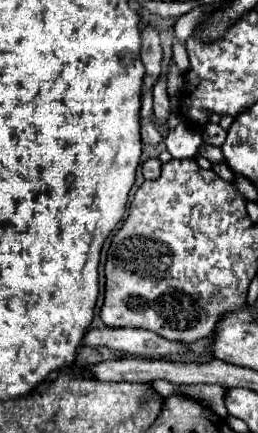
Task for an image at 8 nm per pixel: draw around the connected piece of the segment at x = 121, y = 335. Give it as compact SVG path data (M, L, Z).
M102 328L88 330L84 336L86 346L108 346L110 350L132 354L132 356L172 356L186 354L188 348L182 342L166 340L152 330L140 328Z

